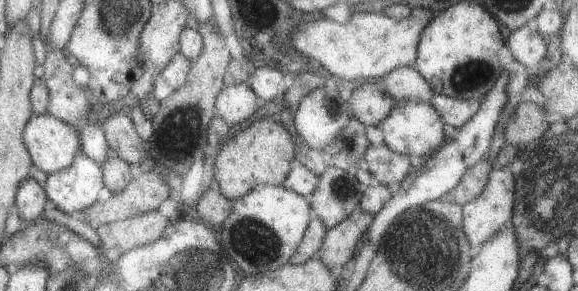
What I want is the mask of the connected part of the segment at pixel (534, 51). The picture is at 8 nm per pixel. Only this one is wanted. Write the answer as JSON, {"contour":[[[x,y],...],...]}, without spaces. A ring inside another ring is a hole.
{"contour":[[[529,23],[512,31],[506,41],[513,58],[525,66],[529,75],[541,73],[541,60],[545,58],[547,44],[541,34],[529,30]]]}

